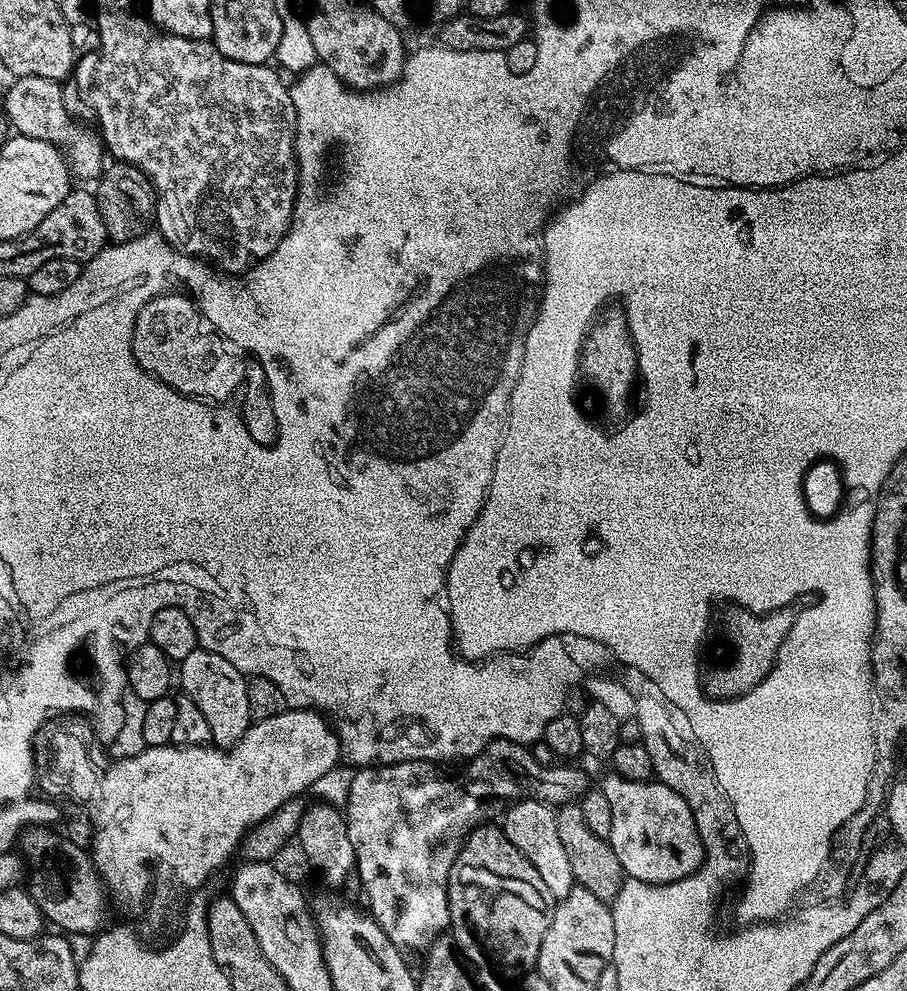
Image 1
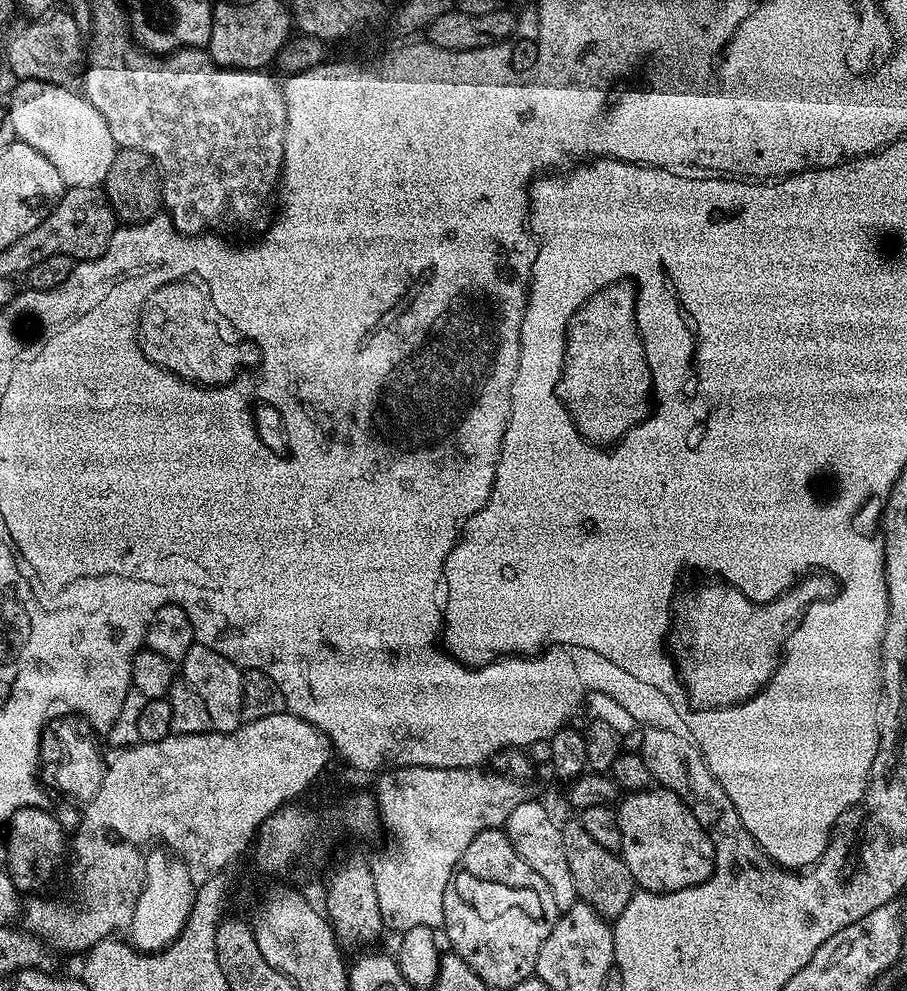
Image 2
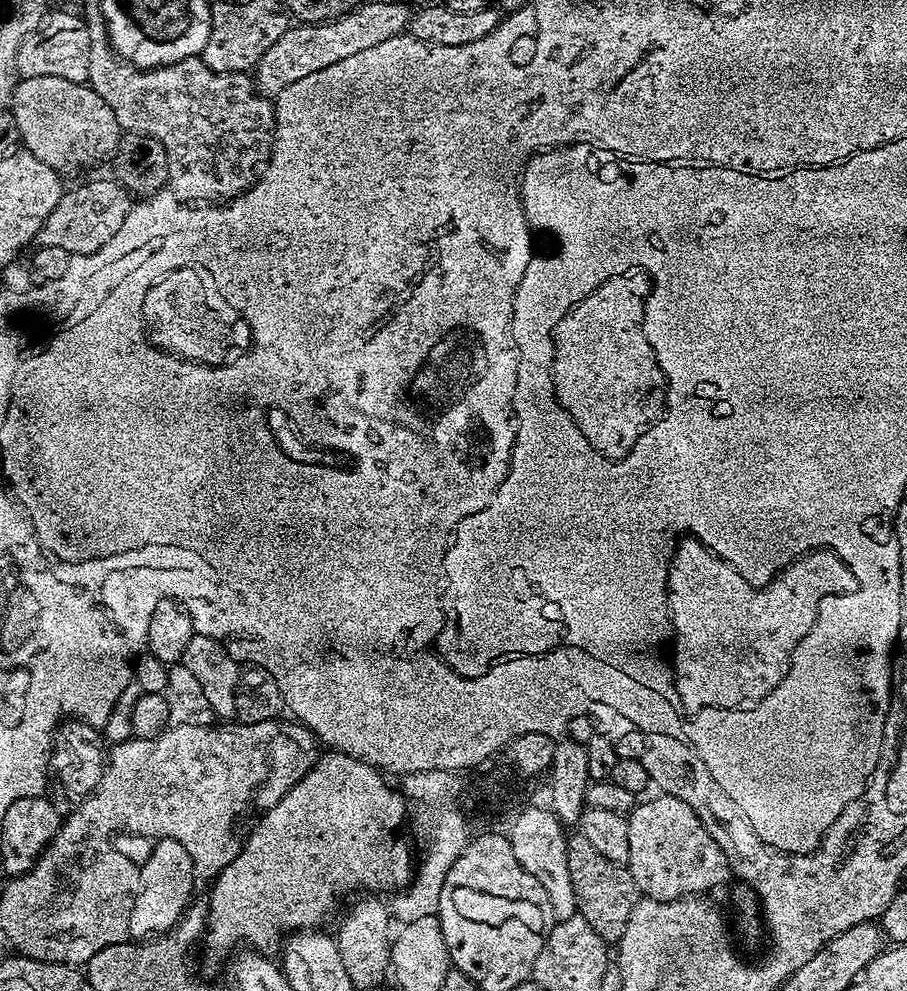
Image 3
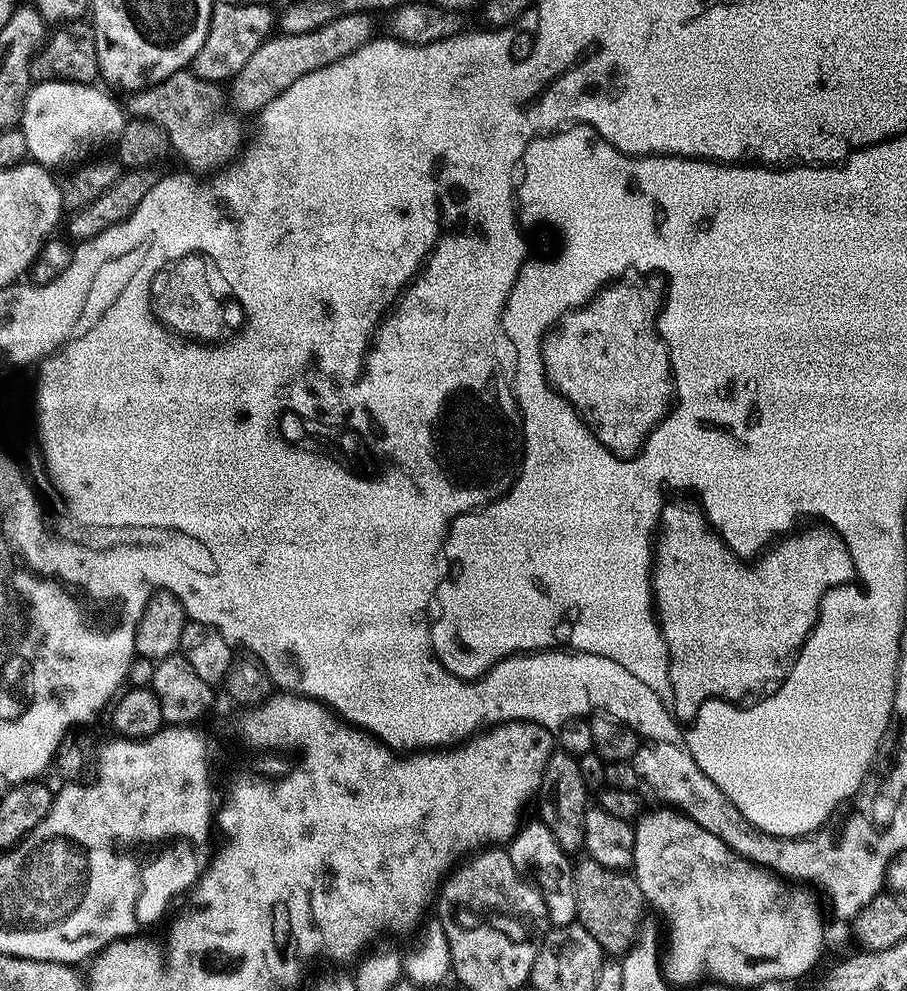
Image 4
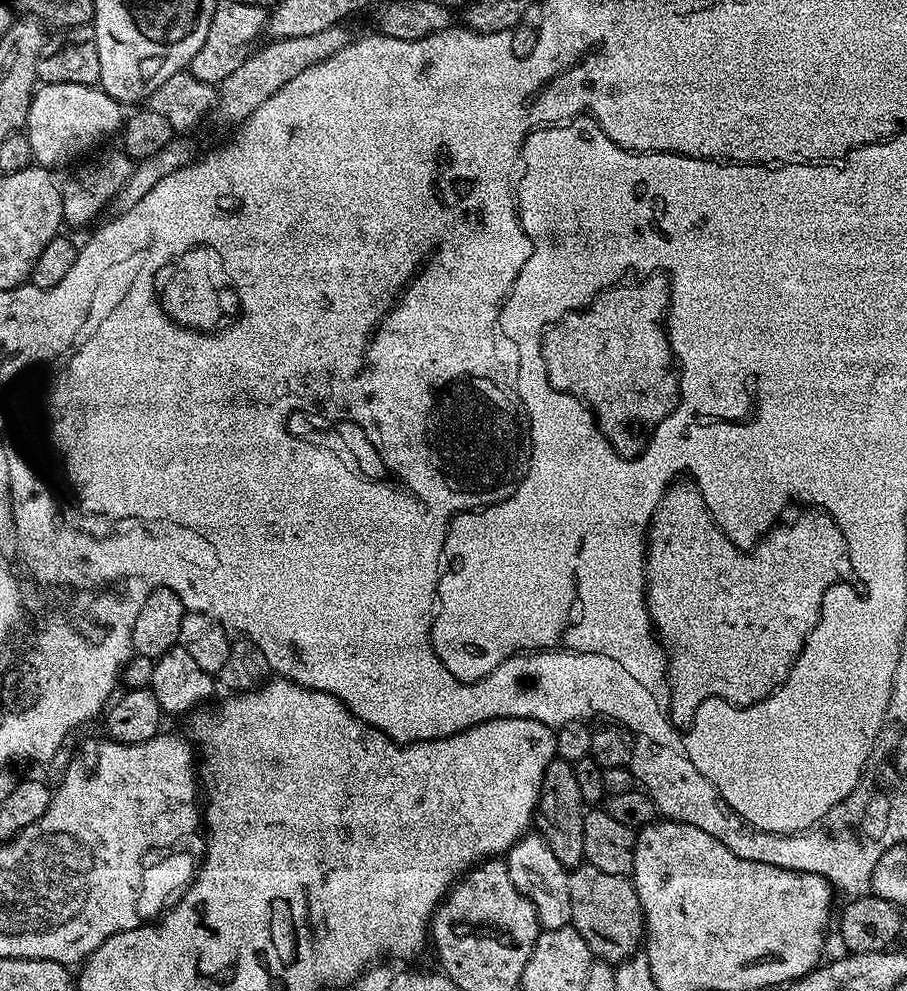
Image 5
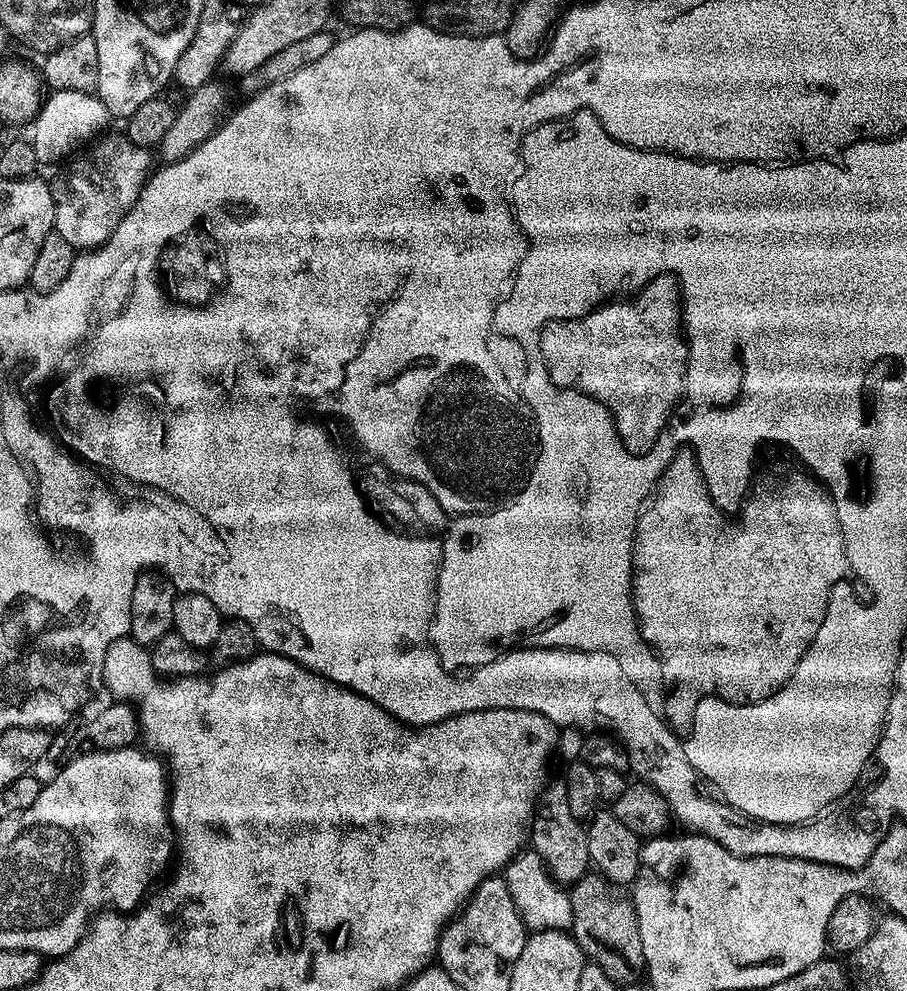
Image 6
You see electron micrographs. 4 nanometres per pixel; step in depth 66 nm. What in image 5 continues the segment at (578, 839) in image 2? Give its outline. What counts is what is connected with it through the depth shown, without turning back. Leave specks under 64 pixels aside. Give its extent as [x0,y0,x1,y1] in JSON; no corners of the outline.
[568,862,646,966]

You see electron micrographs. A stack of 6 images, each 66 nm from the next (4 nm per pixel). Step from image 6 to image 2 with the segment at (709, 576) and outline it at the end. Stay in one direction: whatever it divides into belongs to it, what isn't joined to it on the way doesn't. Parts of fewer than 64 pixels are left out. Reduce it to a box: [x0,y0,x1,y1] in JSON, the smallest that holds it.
[677,580,828,706]

